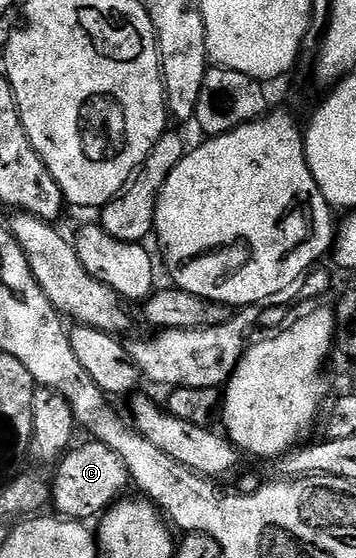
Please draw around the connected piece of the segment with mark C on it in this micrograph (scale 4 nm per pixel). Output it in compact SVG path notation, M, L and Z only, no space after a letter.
M89 441L83 447L75 446L66 452L57 466L58 476L52 479L52 507L55 507L59 516L79 521L97 520L99 516L110 510L119 499L127 494L126 486L130 487L132 478L124 461L120 459L120 453L112 453L108 445L97 441Z

